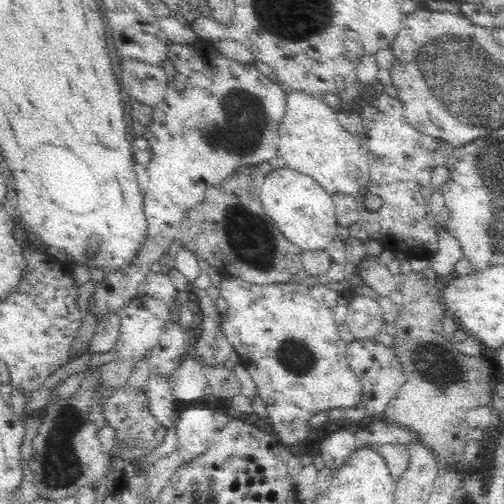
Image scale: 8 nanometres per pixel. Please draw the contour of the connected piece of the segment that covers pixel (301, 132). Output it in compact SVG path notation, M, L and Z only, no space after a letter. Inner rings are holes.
M288 91L285 117L279 128L278 163L286 162L290 170L296 170L304 176L310 177L320 185L329 195L348 195L361 198L361 191L371 185L369 161L362 143L350 131L344 128L344 115L340 110L333 110L322 103L319 98L306 94Z

